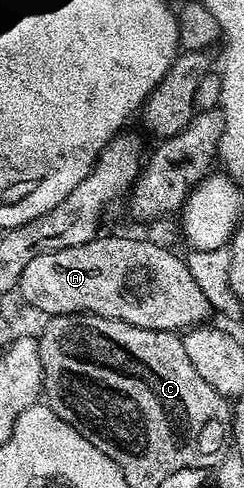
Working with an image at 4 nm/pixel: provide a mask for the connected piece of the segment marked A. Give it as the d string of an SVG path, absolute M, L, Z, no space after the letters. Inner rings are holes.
M121 235L96 237L91 242L75 248L59 249L55 253L43 253L23 269L17 278L17 291L45 317L55 315L98 315L118 319L143 329L156 331L184 332L202 326L211 315L207 297L199 289L198 282L191 275L186 260L177 256L169 247L153 244L146 237L124 239Z

